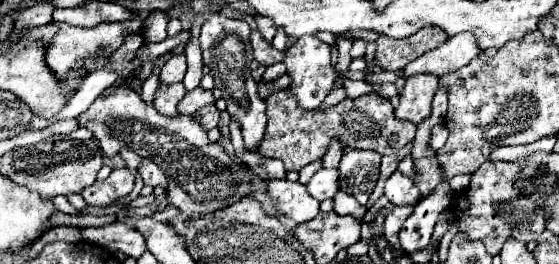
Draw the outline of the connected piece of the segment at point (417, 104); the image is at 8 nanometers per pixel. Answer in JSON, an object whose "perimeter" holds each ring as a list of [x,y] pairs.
{"perimeter":[[[418,74],[406,78],[404,92],[400,94],[400,106],[394,110],[396,118],[410,120],[414,124],[424,120],[426,114],[430,114],[436,90],[438,90],[438,78],[434,74]]]}

